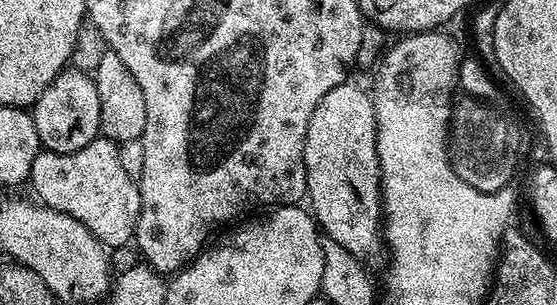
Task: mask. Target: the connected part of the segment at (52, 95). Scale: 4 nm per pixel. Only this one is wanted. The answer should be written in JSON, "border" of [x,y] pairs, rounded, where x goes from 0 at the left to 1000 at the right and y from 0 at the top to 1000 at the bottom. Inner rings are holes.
{"border":[[[129,216],[118,223],[115,236],[102,246],[99,269],[92,269],[92,282],[84,282],[84,295],[77,295],[77,308],[70,308],[70,321],[56,344],[56,377],[79,495],[127,505],[135,492],[149,492],[149,479],[174,456],[181,426],[178,295],[171,282],[165,246]]]}

